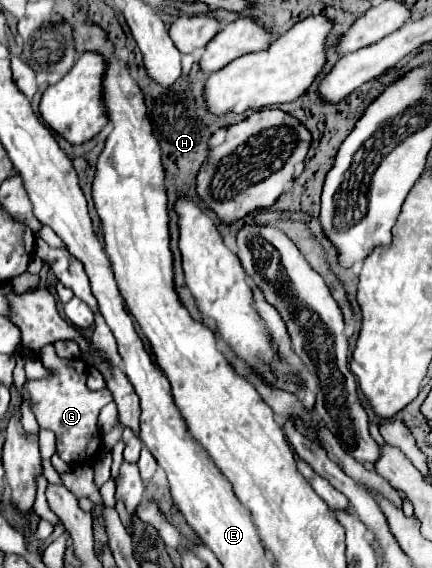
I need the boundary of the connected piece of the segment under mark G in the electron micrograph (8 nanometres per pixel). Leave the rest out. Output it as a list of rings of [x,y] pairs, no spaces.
[[[47,344],[45,348],[41,348],[41,352],[37,354],[37,358],[53,370],[53,376],[47,378],[47,380],[33,380],[33,382],[25,382],[23,390],[21,390],[21,402],[29,402],[31,404],[31,410],[39,422],[39,428],[49,428],[57,434],[57,454],[63,462],[67,464],[85,464],[89,462],[89,456],[95,456],[101,448],[101,430],[97,428],[97,416],[101,412],[101,408],[105,404],[109,404],[113,400],[109,388],[103,388],[103,390],[89,390],[85,380],[87,380],[87,364],[81,360],[81,358],[75,358],[75,360],[65,360],[65,358],[59,358],[55,354],[55,348],[51,344]]]

